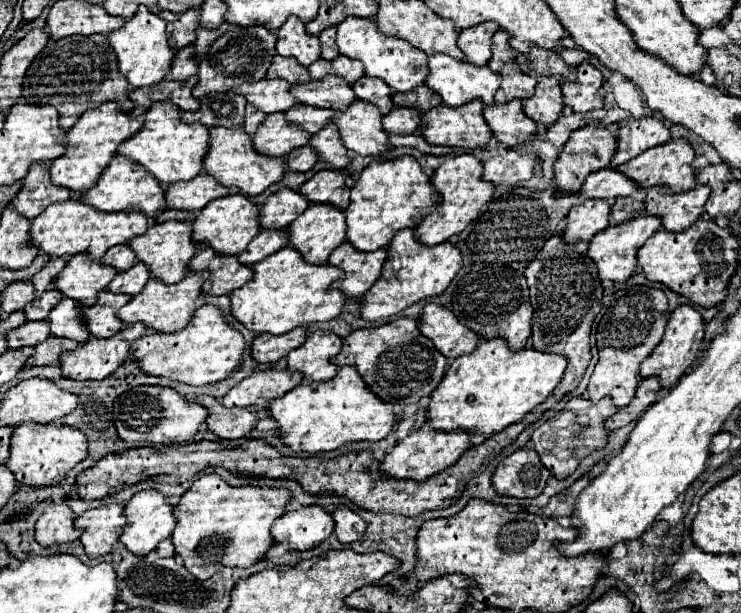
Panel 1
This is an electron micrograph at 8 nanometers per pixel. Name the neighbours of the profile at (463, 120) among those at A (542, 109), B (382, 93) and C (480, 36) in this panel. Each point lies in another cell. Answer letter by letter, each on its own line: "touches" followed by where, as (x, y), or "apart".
A: apart
B: apart
C: apart

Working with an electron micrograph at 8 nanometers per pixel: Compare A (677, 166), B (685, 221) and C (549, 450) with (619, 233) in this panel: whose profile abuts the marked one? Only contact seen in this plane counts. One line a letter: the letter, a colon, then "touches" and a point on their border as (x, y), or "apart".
A: apart
B: touches (657, 217)
C: apart

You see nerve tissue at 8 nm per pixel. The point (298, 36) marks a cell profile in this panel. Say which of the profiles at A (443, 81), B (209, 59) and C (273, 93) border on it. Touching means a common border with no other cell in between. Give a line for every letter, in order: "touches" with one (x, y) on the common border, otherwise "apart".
A: apart
B: touches (275, 42)
C: apart

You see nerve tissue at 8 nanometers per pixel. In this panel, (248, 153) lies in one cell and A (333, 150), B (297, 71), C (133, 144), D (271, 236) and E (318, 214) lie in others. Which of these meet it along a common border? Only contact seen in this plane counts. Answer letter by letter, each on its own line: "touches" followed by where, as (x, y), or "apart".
A: apart
B: apart
C: touches (207, 150)
D: apart
E: apart

